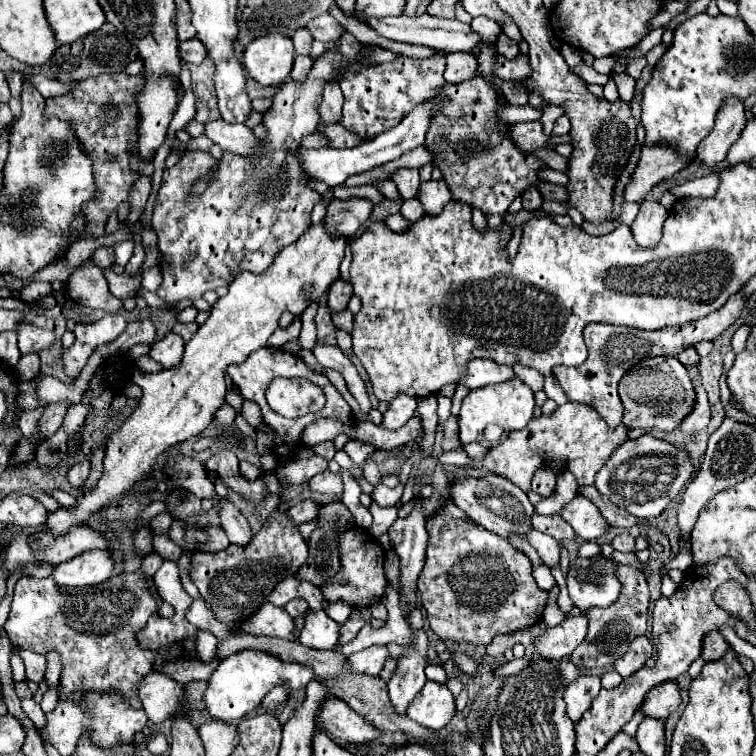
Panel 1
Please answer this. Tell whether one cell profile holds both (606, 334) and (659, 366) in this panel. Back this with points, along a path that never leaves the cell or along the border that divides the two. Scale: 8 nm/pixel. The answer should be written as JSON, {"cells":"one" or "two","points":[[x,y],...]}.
{"cells":"two","points":[[622,423],[624,406],[618,393],[618,385],[625,372],[641,362],[641,360],[655,356],[676,356]]}

